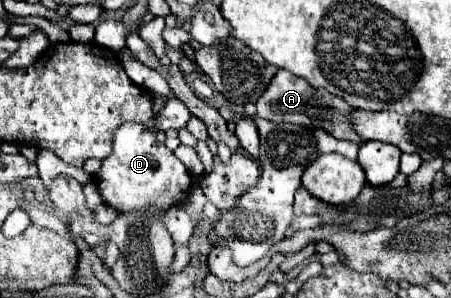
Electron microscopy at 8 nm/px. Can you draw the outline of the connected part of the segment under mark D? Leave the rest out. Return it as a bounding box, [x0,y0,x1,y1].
[96,123,192,213]

